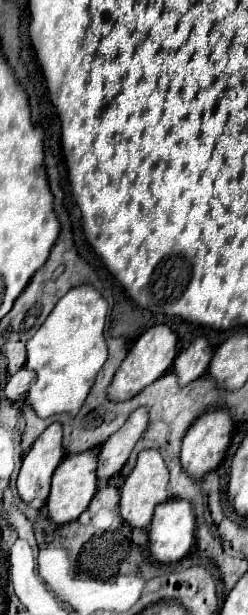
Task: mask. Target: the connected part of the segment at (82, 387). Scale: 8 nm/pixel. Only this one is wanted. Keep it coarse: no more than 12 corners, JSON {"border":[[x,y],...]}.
{"border":[[70,289],[28,341],[38,417],[78,415],[106,363],[108,303]]}

